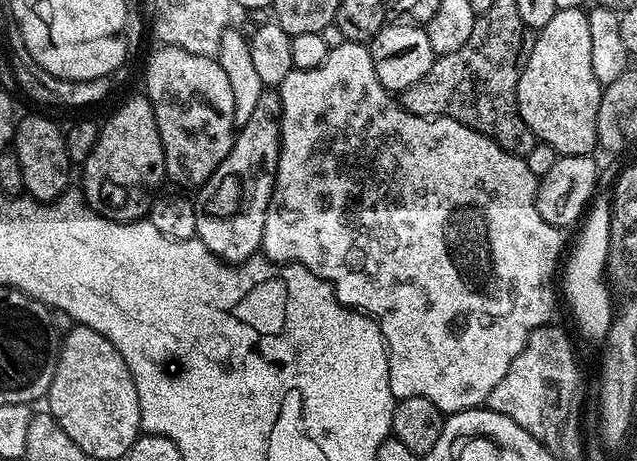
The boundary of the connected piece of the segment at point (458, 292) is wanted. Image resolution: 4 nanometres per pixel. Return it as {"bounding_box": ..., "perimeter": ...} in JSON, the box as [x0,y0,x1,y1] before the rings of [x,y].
{"bounding_box":[261,40,564,415],"perimeter":[[[344,40],[343,45],[328,48],[325,63],[321,63],[321,67],[313,67],[312,69],[292,69],[289,75],[285,75],[285,79],[277,87],[279,98],[281,99],[282,115],[279,116],[279,162],[277,163],[277,171],[275,172],[275,186],[271,192],[269,199],[269,207],[265,215],[265,231],[263,232],[263,244],[261,246],[262,256],[269,261],[274,261],[280,265],[303,265],[309,271],[313,271],[322,281],[328,283],[335,288],[337,299],[343,305],[352,311],[367,314],[372,317],[379,325],[381,335],[387,344],[387,358],[389,359],[389,387],[393,391],[393,395],[397,399],[405,397],[420,397],[421,399],[429,399],[429,403],[433,403],[444,415],[460,413],[466,409],[478,409],[484,404],[489,395],[489,391],[493,391],[493,387],[497,387],[497,383],[501,383],[501,379],[505,375],[505,371],[509,371],[509,363],[513,363],[513,359],[517,359],[517,355],[521,355],[521,351],[525,347],[525,343],[529,339],[529,335],[537,327],[548,324],[552,320],[551,317],[555,313],[555,293],[557,297],[557,274],[561,269],[561,259],[559,256],[563,253],[563,233],[564,230],[558,225],[550,225],[545,223],[545,219],[541,219],[541,211],[537,211],[535,206],[535,190],[537,188],[537,178],[533,172],[529,171],[526,160],[521,157],[514,157],[509,151],[505,151],[496,141],[490,141],[484,133],[473,131],[469,127],[465,127],[461,123],[457,123],[448,117],[422,117],[421,115],[413,115],[408,109],[404,109],[402,104],[381,83],[381,79],[377,79],[377,71],[373,71],[373,59],[371,58],[370,48],[366,44],[358,41]]]}

